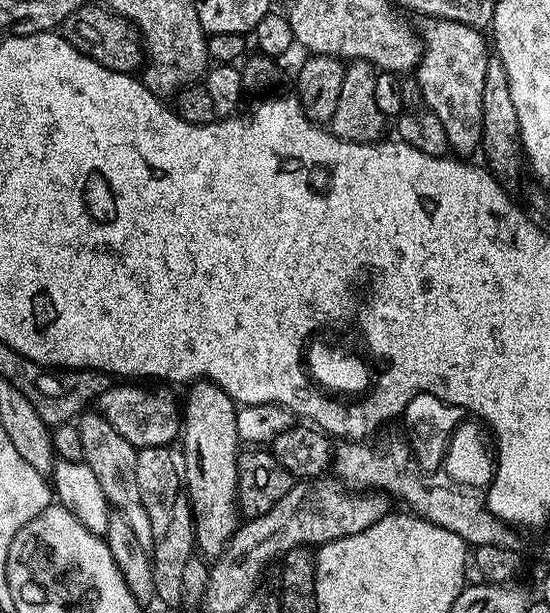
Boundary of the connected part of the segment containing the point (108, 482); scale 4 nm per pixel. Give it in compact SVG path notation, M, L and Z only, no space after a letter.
M88 410L79 417L76 424L78 434L82 434L82 454L84 463L94 470L99 484L102 485L102 494L106 494L109 505L126 518L126 523L134 530L139 545L147 550L156 545L157 536L150 530L150 517L146 515L146 506L142 506L142 494L138 490L138 470L136 469L136 449L133 444L126 442L110 422L100 415L99 411Z

